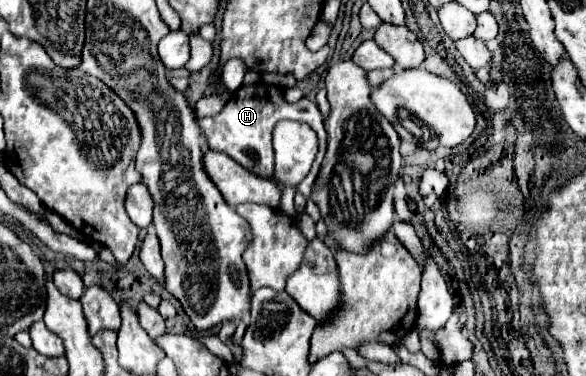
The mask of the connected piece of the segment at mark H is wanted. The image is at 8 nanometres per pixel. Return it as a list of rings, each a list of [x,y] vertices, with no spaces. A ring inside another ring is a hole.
[[[273,84],[241,86],[237,92],[231,94],[231,98],[227,100],[225,108],[219,114],[209,116],[209,118],[201,118],[199,126],[201,126],[203,136],[209,142],[211,150],[217,150],[217,152],[223,152],[223,154],[231,156],[243,168],[247,168],[249,172],[253,172],[253,174],[257,174],[261,178],[275,180],[273,178],[273,174],[275,174],[275,154],[273,154],[273,146],[271,146],[271,130],[275,128],[275,124],[279,120],[285,120],[285,118],[309,124],[315,130],[317,140],[319,140],[319,154],[317,154],[317,158],[313,162],[313,168],[307,174],[307,178],[297,184],[297,192],[305,194],[307,199],[304,213],[311,216],[315,222],[318,222],[321,219],[321,215],[319,210],[317,210],[317,206],[311,202],[310,196],[313,182],[315,182],[315,178],[319,174],[321,160],[325,156],[327,134],[325,134],[325,128],[323,128],[323,116],[319,114],[317,106],[311,100],[299,100],[295,104],[289,104],[289,102],[283,100],[283,88],[281,86],[273,86]]]

